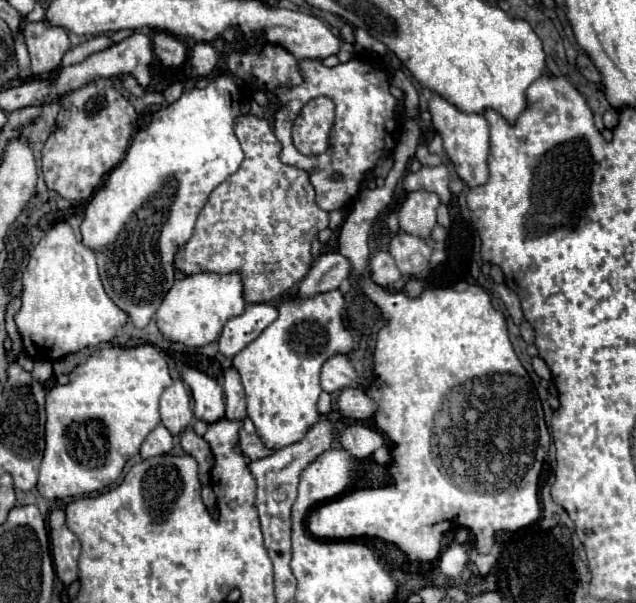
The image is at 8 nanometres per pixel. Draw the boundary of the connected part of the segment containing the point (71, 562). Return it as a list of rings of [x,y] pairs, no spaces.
[[[54,509],[50,513],[50,541],[52,541],[52,557],[56,575],[64,585],[70,585],[78,579],[78,555],[80,541],[66,527],[66,515],[62,509]]]

